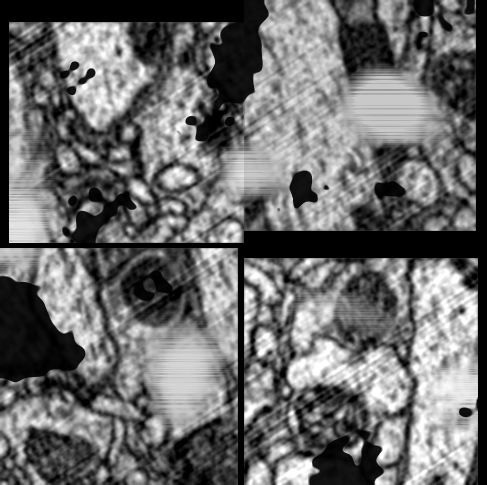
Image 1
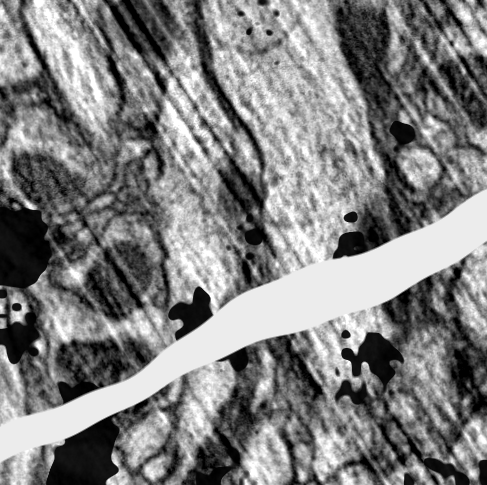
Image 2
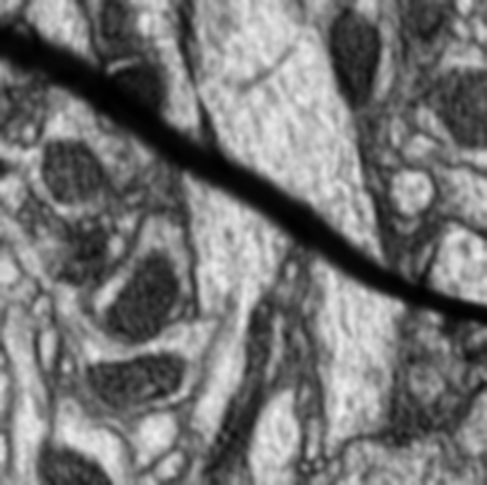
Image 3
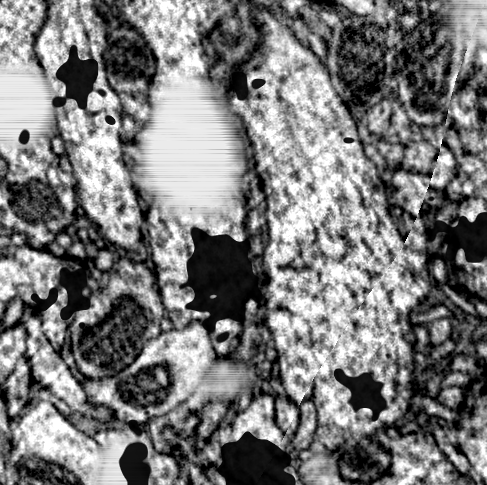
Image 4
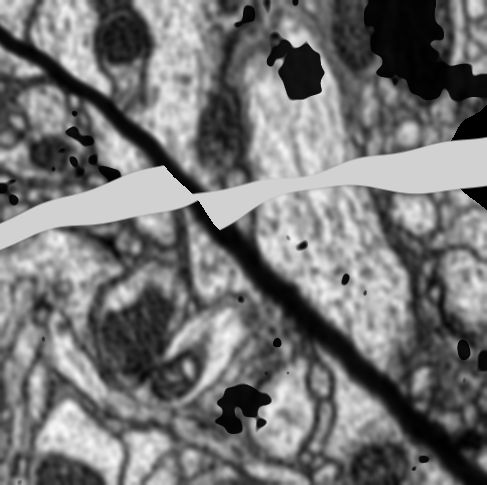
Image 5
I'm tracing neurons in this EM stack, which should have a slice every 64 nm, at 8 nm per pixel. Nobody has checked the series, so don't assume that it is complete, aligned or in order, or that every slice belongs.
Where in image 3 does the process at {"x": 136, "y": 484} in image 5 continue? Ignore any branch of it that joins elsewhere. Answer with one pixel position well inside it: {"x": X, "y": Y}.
{"x": 153, "y": 436}

